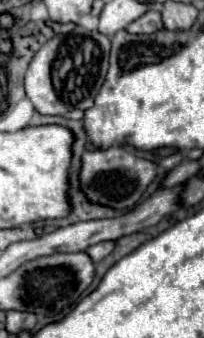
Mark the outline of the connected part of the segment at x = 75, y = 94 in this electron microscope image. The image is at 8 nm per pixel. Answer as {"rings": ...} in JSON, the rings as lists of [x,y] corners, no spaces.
{"rings":[[[76,27],[68,35],[54,35],[30,61],[26,71],[26,95],[42,115],[64,115],[72,109],[88,109],[100,91],[108,71],[110,39],[98,31]]]}

